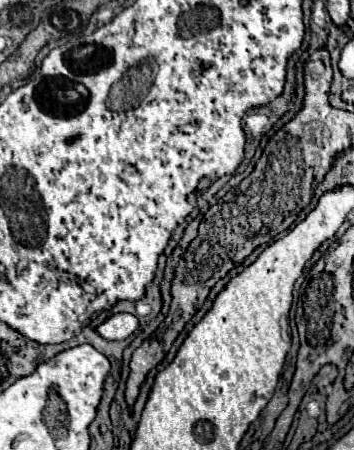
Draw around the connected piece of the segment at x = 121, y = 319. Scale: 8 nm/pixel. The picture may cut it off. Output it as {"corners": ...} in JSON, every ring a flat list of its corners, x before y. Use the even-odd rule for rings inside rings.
{"corners":[[115,314,111,316,107,322,103,322,97,332,103,336,103,338,109,338,109,340,125,340,129,338,133,332,131,332,131,314]]}

